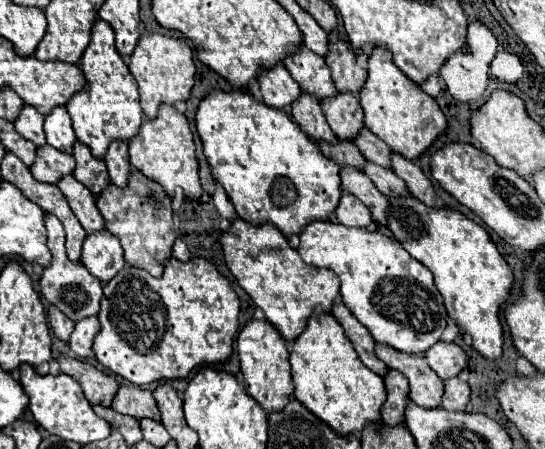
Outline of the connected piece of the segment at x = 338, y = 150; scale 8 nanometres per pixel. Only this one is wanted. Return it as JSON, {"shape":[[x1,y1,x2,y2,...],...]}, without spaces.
{"shape":[[337,140,337,144,327,144,325,150,321,150,325,156,329,156,331,160,335,160,339,166,353,166,357,170,363,170,365,158,361,156,361,152,357,150,355,144,351,142,341,142]]}

